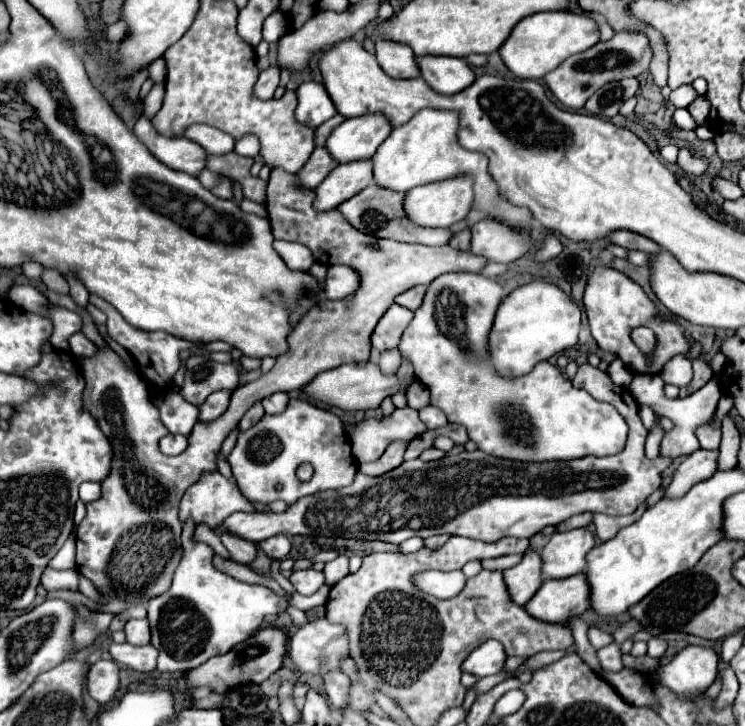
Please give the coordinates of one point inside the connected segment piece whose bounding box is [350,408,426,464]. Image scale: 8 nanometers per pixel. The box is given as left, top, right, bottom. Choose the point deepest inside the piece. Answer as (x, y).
(370, 437)

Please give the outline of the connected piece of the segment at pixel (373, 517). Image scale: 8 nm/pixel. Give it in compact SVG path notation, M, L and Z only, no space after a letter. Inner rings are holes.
M590 364L578 366L576 378L572 380L574 388L586 390L592 398L600 402L612 404L624 416L626 424L630 426L626 448L614 456L584 456L576 460L562 460L562 462L516 462L516 460L500 460L496 456L488 456L480 450L476 452L460 452L460 454L446 454L442 460L436 462L422 462L412 460L404 462L392 472L386 472L378 478L356 474L354 482L340 490L318 492L312 496L300 498L282 514L266 514L266 512L236 512L228 516L220 526L216 526L216 534L228 532L242 540L258 544L276 534L310 534L310 536L346 536L346 538L360 538L360 540L384 540L392 544L402 544L412 536L430 538L434 534L456 534L466 538L476 538L482 542L496 542L504 536L516 538L530 538L538 534L546 526L556 526L566 518L582 512L602 512L608 516L624 516L632 514L654 490L662 484L662 470L670 466L670 458L658 456L656 460L648 460L644 454L646 442L646 428L638 416L638 404L634 396L622 388L614 390L614 382L610 376Z

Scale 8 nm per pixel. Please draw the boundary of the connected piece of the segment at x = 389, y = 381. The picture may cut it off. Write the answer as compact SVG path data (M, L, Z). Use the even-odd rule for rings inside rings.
M364 362L364 364L344 364L340 368L326 370L318 374L304 390L316 400L344 410L370 410L370 408L378 408L386 396L404 392L406 384L404 380L398 378L398 374L382 374L378 364Z

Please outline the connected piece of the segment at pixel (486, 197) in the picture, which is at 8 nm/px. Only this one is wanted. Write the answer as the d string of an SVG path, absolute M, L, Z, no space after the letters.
M422 108L416 112L416 116L402 124L400 128L394 128L388 140L376 150L372 156L374 160L374 180L382 188L408 192L416 186L440 182L452 176L460 174L472 174L474 176L474 208L484 210L490 214L490 218L498 218L510 226L516 228L532 228L532 216L526 208L516 208L508 204L504 198L500 198L498 188L488 174L488 160L480 152L470 152L458 144L458 128L460 128L460 114L450 110L432 110Z

